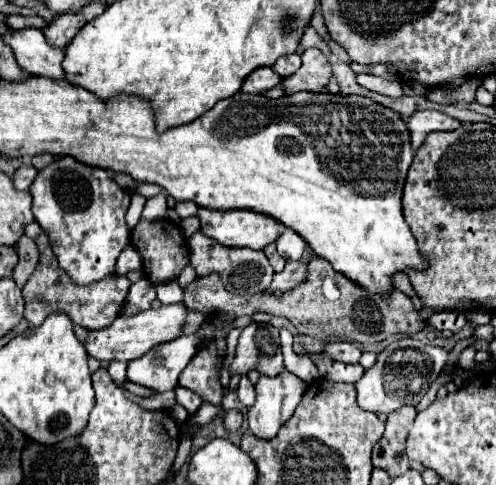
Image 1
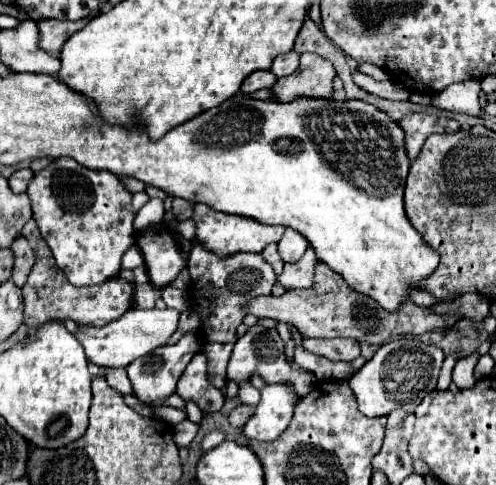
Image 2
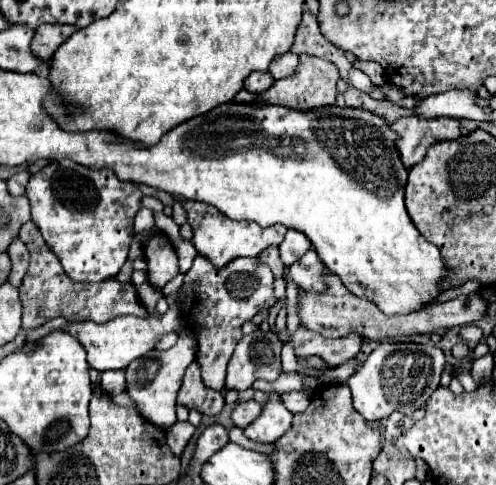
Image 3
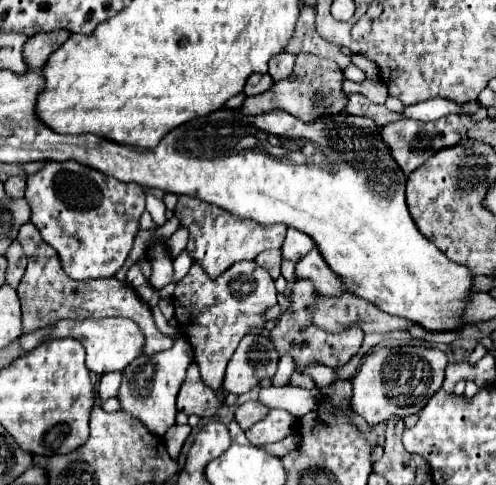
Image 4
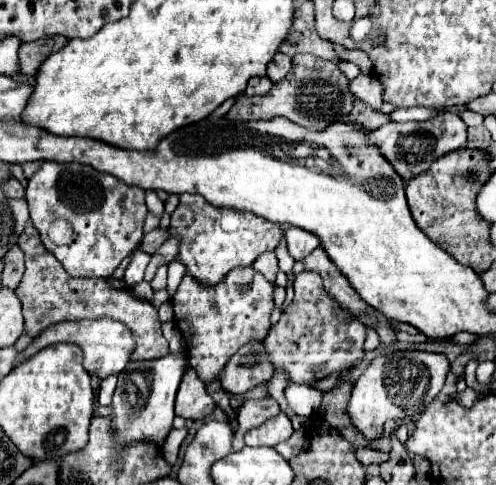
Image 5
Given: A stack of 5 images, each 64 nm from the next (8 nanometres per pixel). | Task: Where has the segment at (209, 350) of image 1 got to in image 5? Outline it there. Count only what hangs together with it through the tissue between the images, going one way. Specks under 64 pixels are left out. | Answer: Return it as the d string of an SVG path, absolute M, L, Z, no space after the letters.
M188 368L182 376L178 394L176 394L176 416L184 420L202 420L214 412L216 404L206 392L206 384Z

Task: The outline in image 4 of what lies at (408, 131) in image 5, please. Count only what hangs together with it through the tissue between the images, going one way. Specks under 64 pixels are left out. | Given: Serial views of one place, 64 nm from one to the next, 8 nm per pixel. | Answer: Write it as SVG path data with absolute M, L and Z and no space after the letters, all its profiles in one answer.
M448 114L448 116L442 116L442 118L434 120L434 122L418 122L418 120L406 120L404 118L404 120L386 124L380 130L382 142L388 146L388 150L392 152L392 158L396 160L396 164L400 166L400 170L406 176L410 176L416 168L420 168L438 150L460 144L464 136L466 136L466 124L458 114Z

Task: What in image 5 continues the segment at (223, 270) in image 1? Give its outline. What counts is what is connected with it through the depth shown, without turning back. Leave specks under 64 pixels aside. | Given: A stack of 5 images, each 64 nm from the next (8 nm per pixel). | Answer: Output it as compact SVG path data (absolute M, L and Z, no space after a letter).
M234 268L216 288L202 288L190 276L184 276L172 306L174 322L188 346L188 364L206 384L220 376L224 364L244 344L264 340L270 330L270 312L274 308L274 284L268 284L254 268Z

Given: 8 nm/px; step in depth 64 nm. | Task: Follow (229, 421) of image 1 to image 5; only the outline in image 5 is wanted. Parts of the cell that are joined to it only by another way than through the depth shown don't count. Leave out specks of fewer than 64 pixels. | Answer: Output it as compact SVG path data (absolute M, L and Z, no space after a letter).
M262 398L262 400L246 400L238 412L238 429L232 441L232 451L240 451L245 442L244 435L248 430L264 424L266 420L280 414L280 406L274 398Z

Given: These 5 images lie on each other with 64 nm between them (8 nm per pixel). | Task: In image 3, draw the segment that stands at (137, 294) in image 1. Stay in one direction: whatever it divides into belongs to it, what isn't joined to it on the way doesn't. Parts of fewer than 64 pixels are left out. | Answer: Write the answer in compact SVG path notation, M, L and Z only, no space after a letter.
M148 282L138 286L138 298L144 304L144 308L148 308L148 312L154 312L156 302L162 298L162 292L158 288L152 288Z

